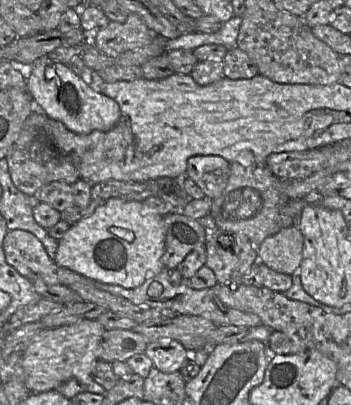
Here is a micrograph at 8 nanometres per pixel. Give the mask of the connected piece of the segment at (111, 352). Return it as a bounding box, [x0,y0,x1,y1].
[100,329,149,362]

